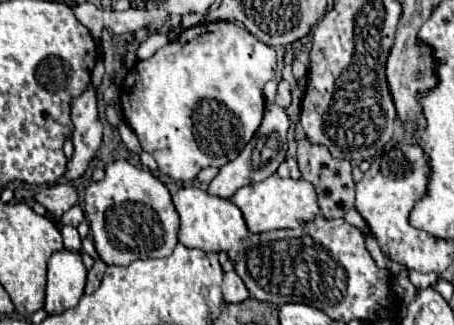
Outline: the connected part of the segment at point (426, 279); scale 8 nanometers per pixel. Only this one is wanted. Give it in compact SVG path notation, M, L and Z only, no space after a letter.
M406 270L406 272L408 272L410 282L412 282L416 288L428 288L432 282L438 280L438 274L420 274L420 272L414 272L414 270Z

